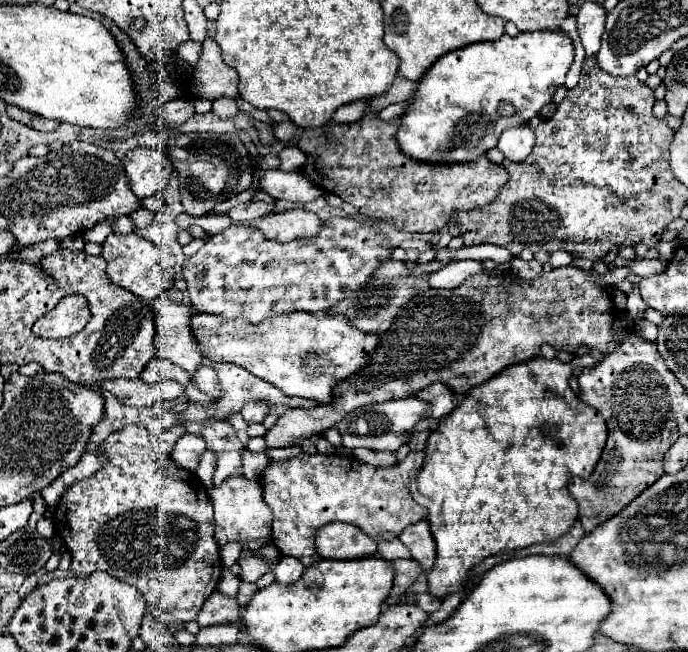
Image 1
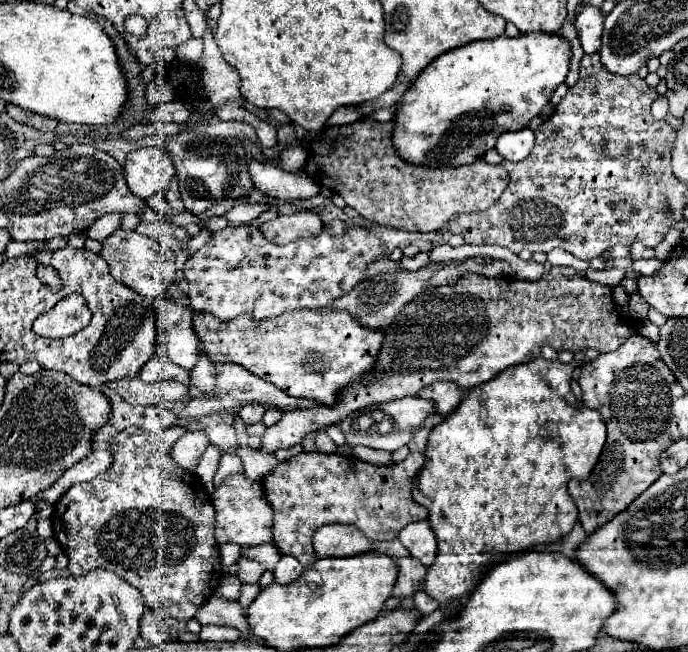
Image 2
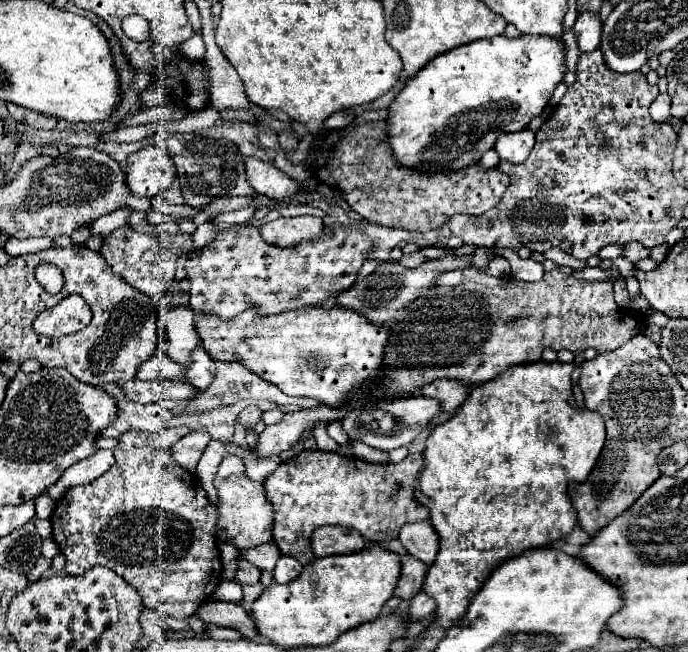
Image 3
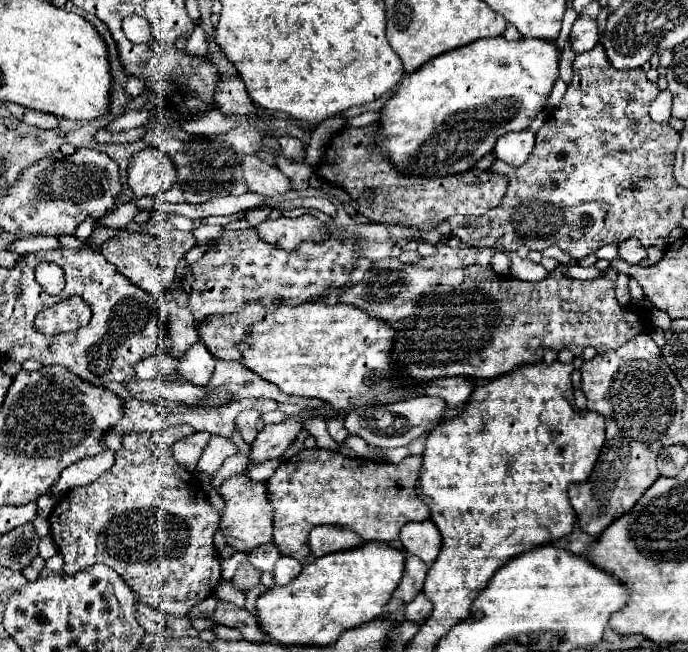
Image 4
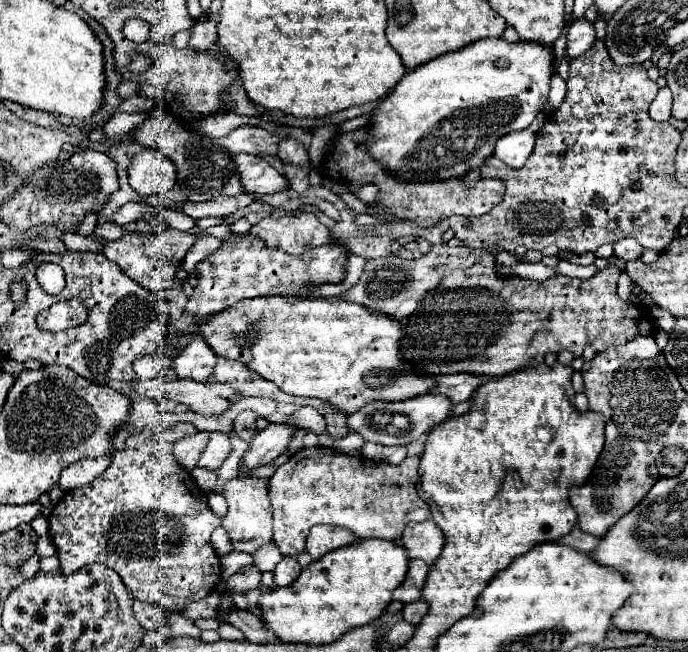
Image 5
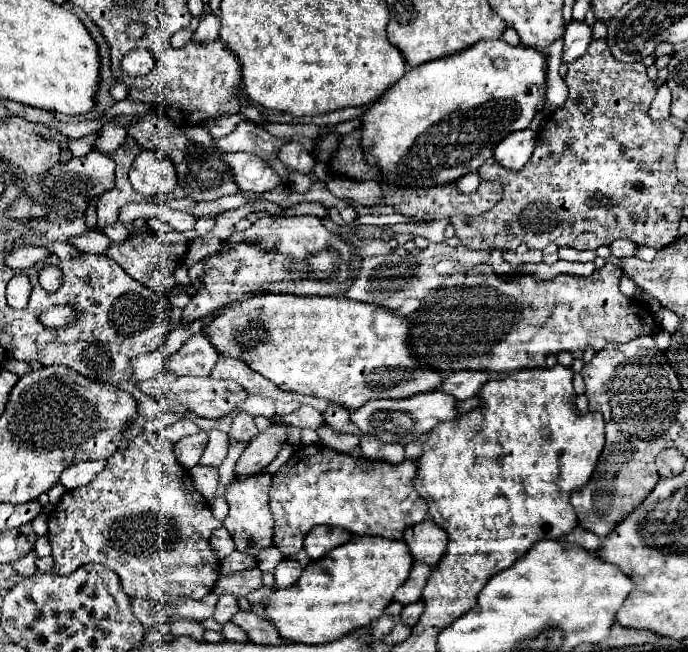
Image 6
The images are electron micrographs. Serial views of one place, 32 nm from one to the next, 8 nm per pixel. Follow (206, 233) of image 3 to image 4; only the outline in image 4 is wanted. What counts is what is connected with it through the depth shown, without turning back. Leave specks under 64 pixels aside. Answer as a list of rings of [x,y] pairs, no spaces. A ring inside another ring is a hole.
[[[200,224],[200,226],[194,230],[194,238],[196,238],[196,244],[206,244],[206,242],[216,240],[222,232],[224,232],[224,228],[222,228],[222,226],[208,226],[208,224]]]

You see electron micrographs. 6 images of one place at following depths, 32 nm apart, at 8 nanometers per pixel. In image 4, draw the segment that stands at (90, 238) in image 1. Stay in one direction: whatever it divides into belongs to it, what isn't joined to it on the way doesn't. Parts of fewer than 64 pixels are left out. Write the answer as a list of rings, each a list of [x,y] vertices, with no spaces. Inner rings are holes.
[[[120,204],[114,212],[96,220],[96,228],[124,228],[138,212],[140,208],[132,208],[132,204]]]

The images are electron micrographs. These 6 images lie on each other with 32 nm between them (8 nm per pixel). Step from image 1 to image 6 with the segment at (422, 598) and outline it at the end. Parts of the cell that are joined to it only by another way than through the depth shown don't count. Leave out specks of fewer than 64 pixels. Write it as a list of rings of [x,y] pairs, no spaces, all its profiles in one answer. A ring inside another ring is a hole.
[[[418,600],[418,602],[414,602],[414,604],[408,604],[408,606],[404,606],[404,610],[402,610],[402,622],[408,624],[408,626],[414,626],[414,624],[420,620],[422,612],[424,612],[424,602],[422,602],[422,600]]]

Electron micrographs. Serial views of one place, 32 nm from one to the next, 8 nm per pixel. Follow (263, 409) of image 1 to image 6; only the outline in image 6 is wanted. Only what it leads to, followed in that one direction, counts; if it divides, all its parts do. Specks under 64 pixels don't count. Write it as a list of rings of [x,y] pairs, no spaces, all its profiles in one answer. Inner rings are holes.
[[[240,412],[234,422],[232,422],[232,430],[230,430],[230,438],[242,440],[242,442],[250,442],[254,436],[258,434],[258,428],[254,424],[254,416],[248,412]]]

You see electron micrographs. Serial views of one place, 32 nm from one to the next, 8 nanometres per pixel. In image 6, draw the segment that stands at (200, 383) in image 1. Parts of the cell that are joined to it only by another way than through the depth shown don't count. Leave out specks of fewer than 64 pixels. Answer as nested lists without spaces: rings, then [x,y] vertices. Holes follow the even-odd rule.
[[[200,332],[194,334],[182,348],[168,358],[168,368],[176,376],[208,376],[216,366],[220,354],[210,340]]]

